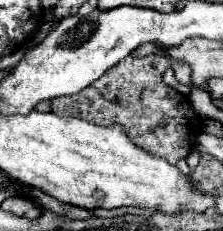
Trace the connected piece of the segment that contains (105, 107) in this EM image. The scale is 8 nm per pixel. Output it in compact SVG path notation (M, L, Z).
M129 54L125 60L109 68L109 72L99 80L89 84L89 88L83 88L73 96L51 98L51 112L57 112L59 116L79 116L101 126L121 124L131 142L139 148L175 164L193 150L191 144L199 136L199 116L195 118L193 106L185 96L163 82L161 76L169 66L169 60L163 56L149 54L139 58Z

